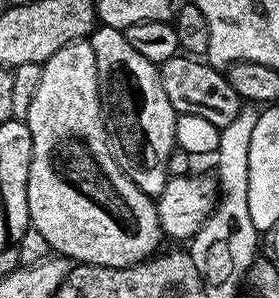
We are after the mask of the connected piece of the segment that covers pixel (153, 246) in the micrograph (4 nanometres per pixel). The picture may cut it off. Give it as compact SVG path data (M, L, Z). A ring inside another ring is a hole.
M89 39L73 40L68 46L60 46L52 58L48 58L42 65L40 86L36 86L36 98L32 98L32 106L28 106L25 119L28 130L32 134L32 162L28 170L28 214L30 223L48 242L51 253L69 258L78 264L99 264L109 268L123 268L129 264L138 264L142 260L149 260L163 247L164 233L160 218L157 217L155 201L136 182L132 182L120 170L113 152L110 151L110 142L106 135L106 122L102 114L102 98L98 94L98 71L96 70L96 54L92 50Z

